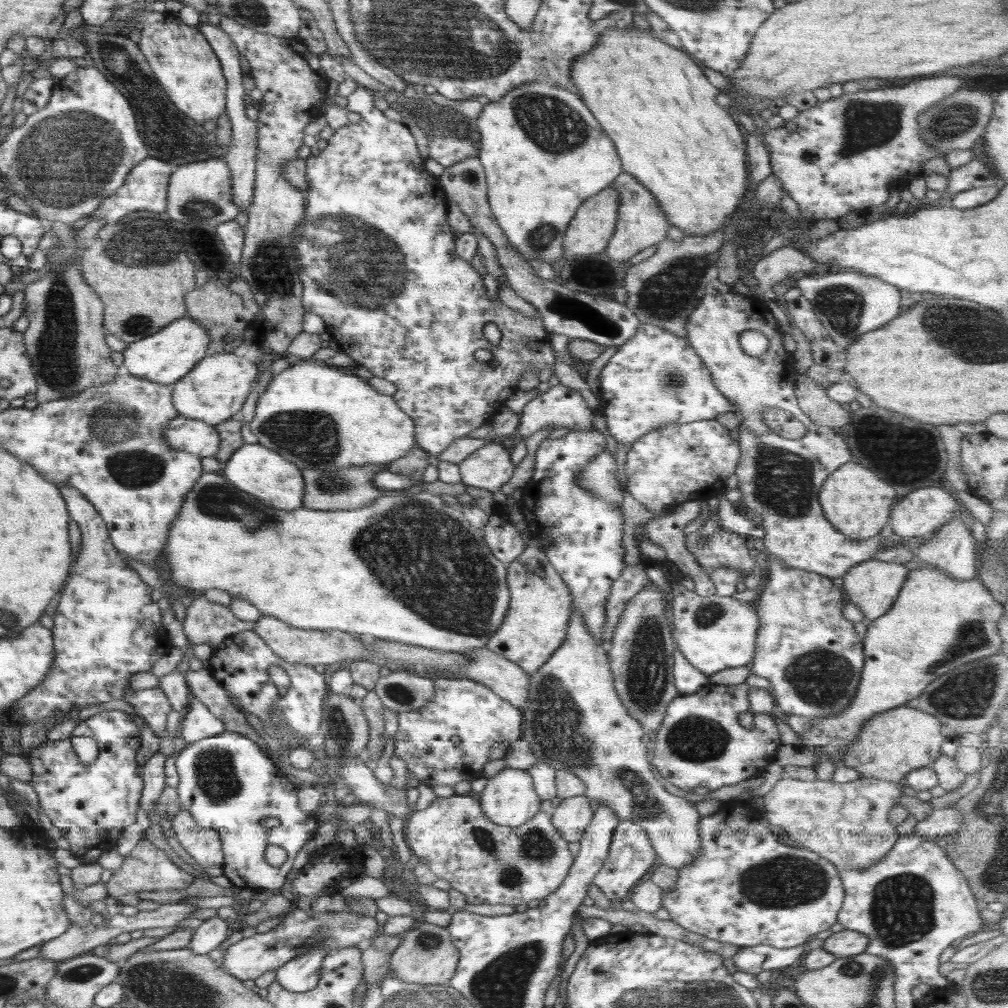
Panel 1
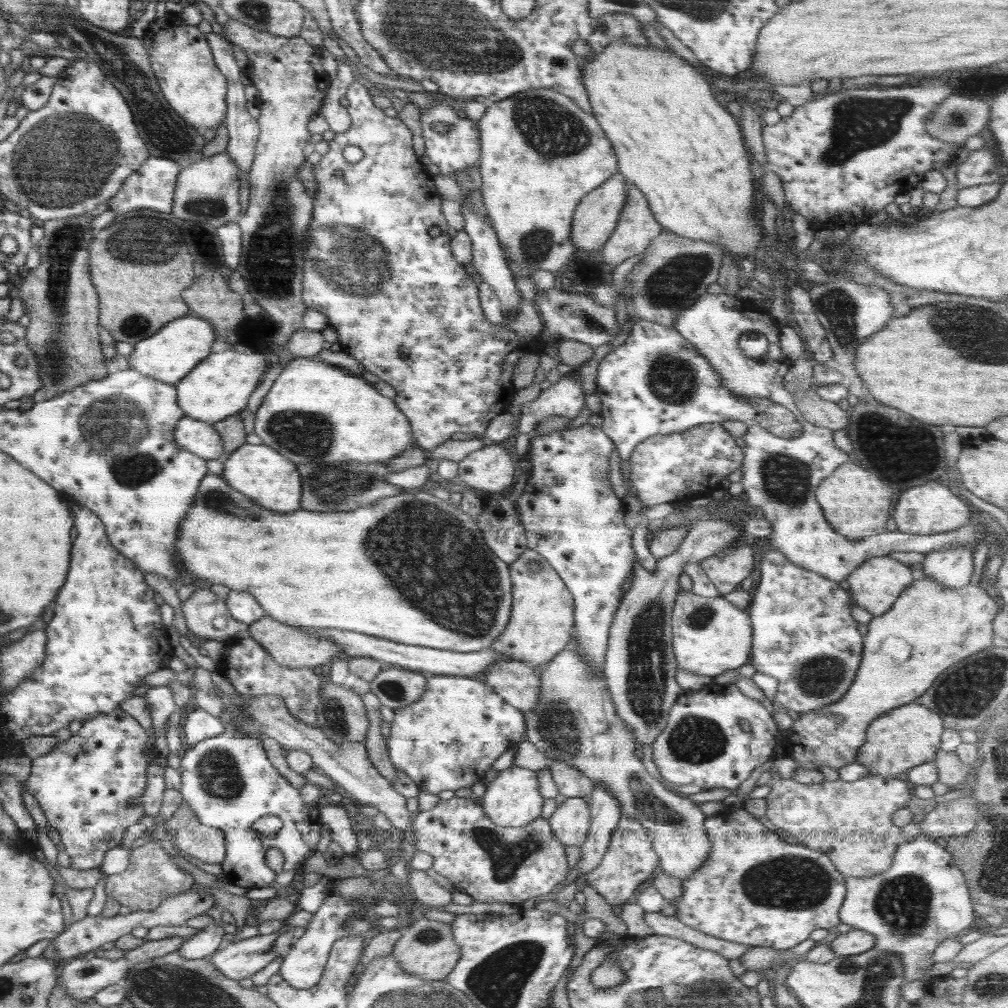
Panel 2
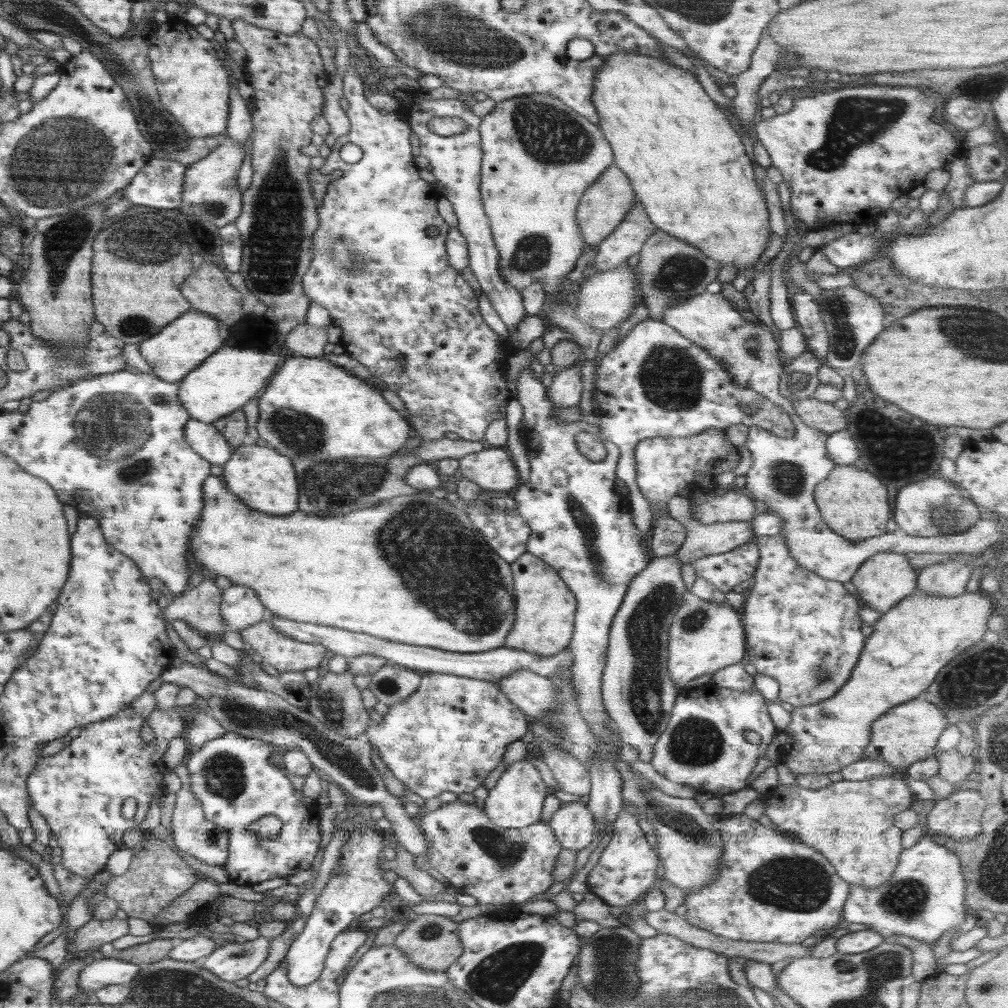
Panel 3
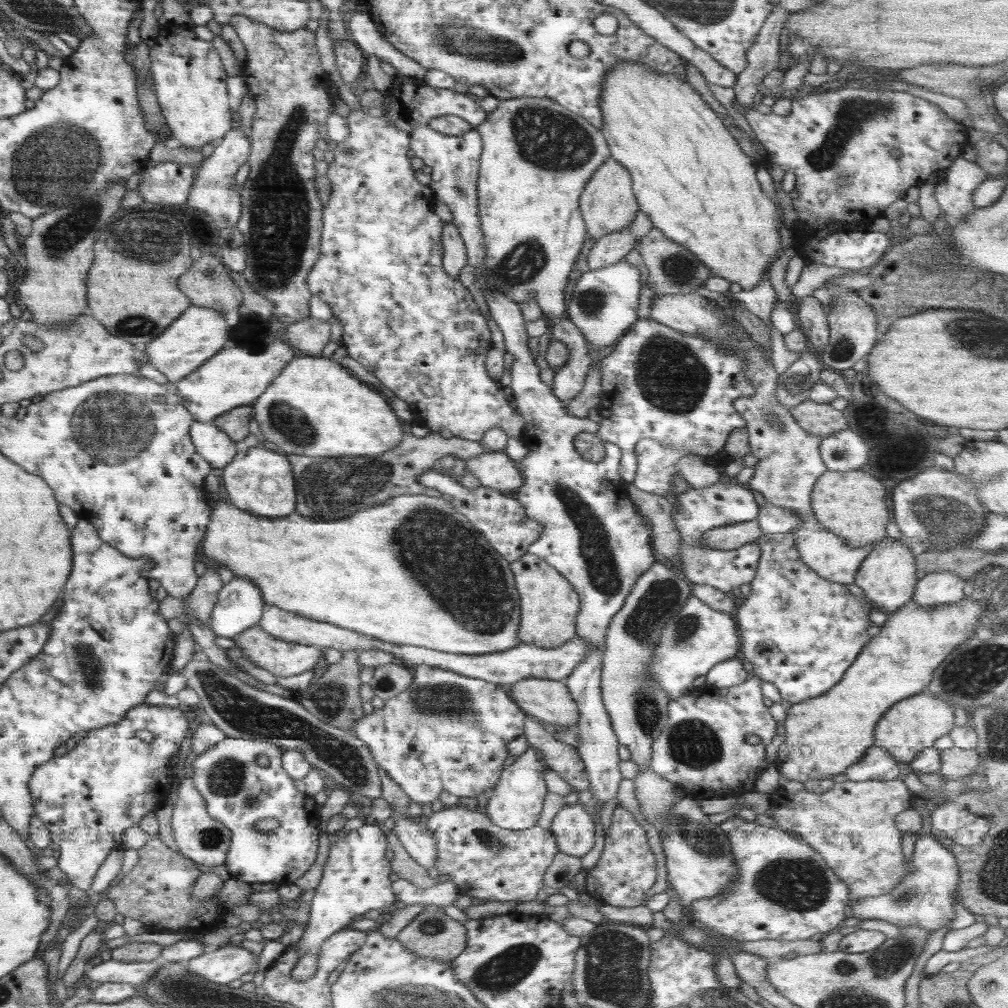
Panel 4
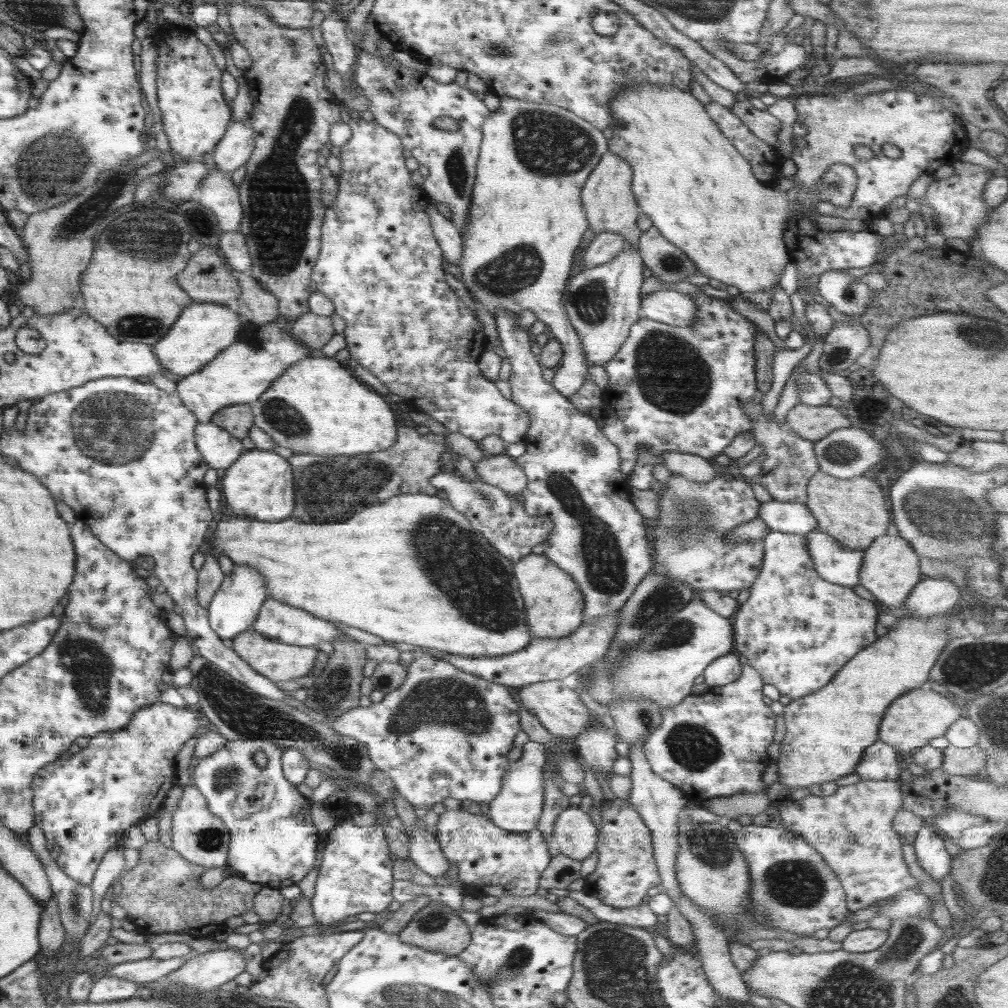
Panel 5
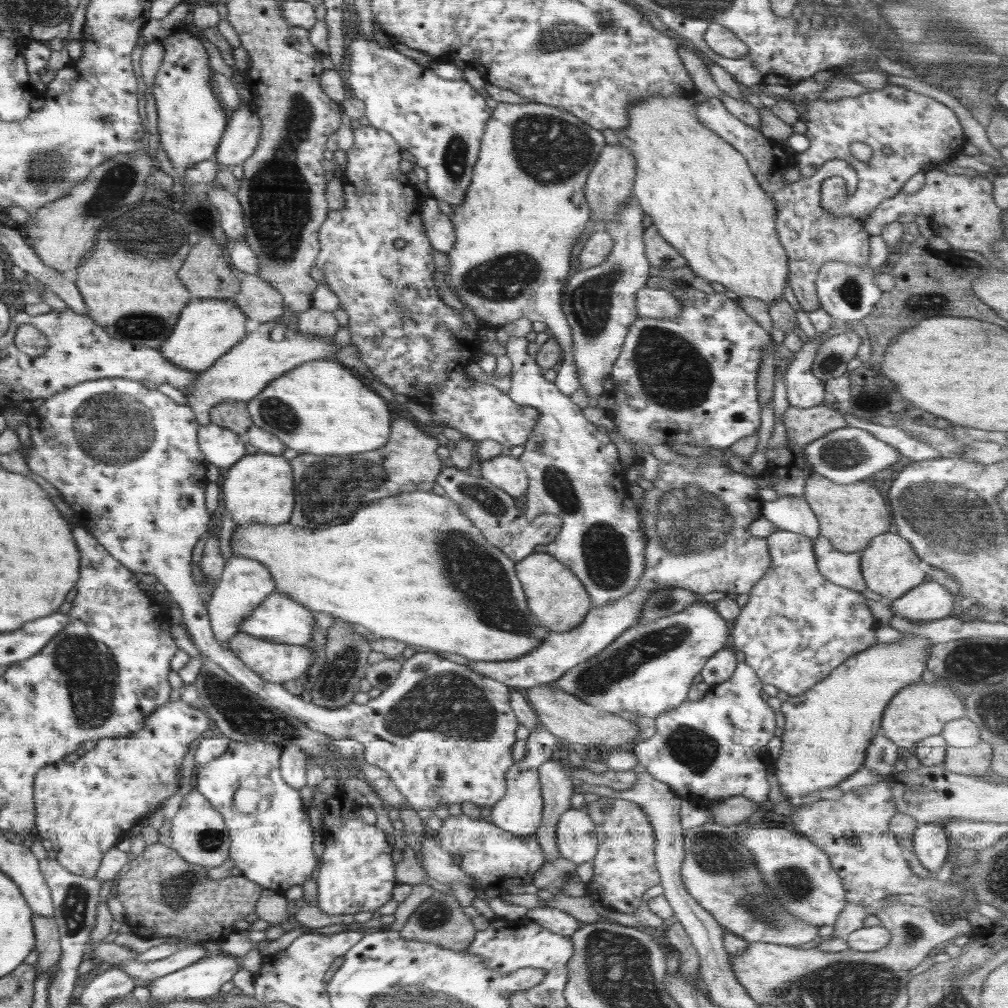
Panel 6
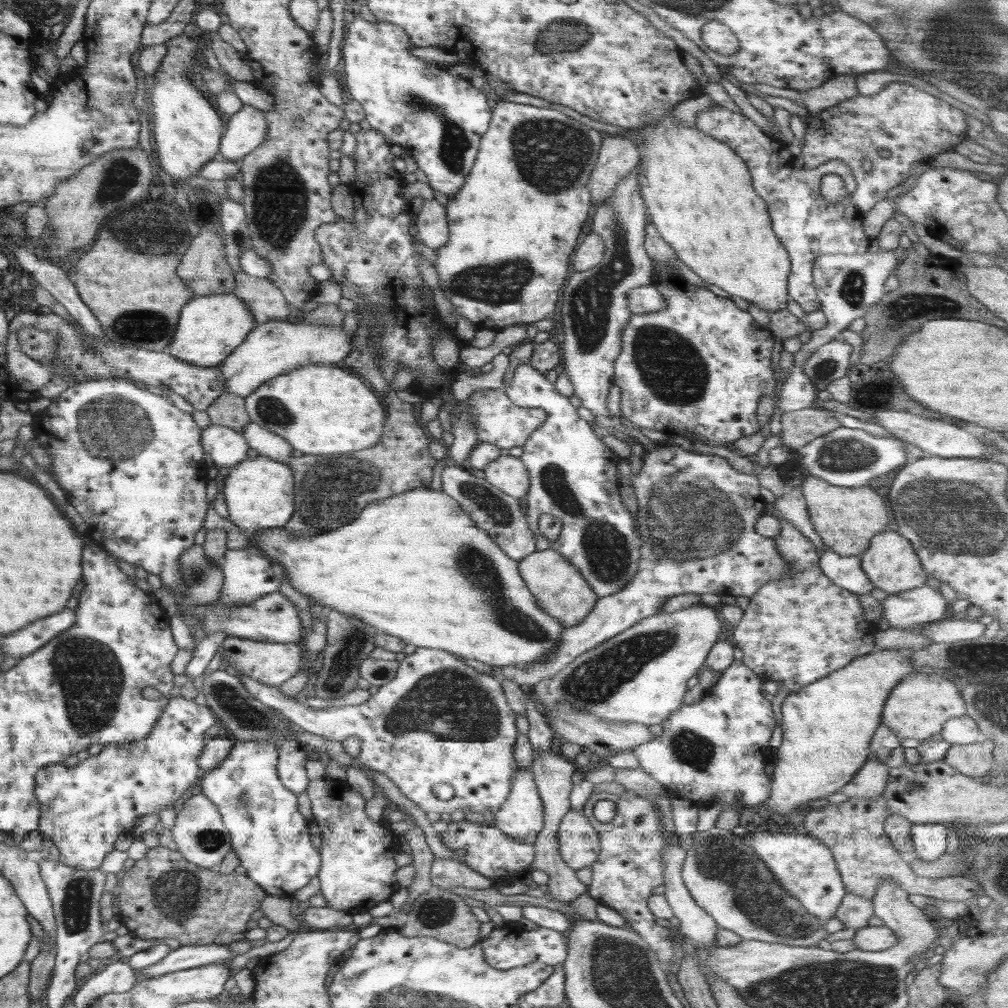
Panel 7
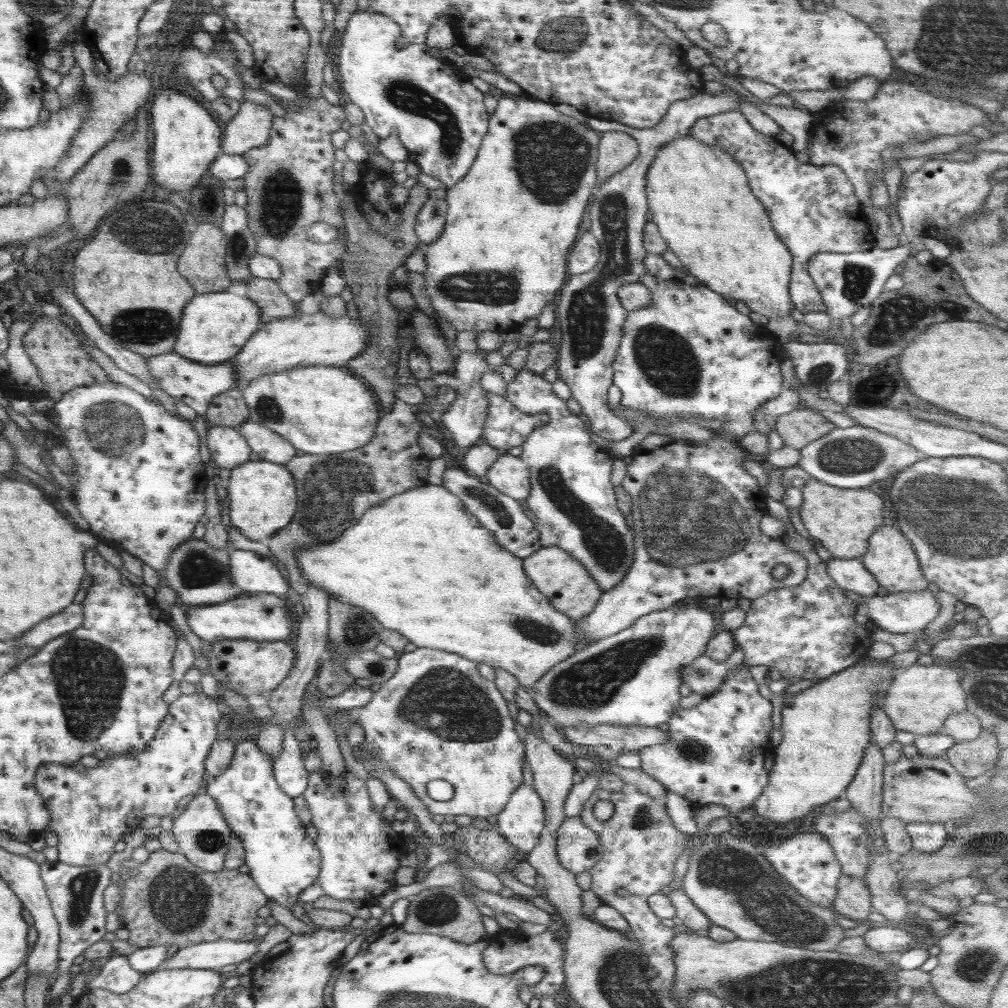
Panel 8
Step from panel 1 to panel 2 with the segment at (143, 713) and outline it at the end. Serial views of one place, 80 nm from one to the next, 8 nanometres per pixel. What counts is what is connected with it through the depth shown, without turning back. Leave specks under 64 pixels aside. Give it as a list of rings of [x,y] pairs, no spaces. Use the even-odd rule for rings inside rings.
[[[158,686],[151,692],[146,692],[143,696],[146,705],[150,705],[152,717],[152,729],[154,729],[156,740],[156,749],[161,753],[161,757],[168,757],[169,748],[167,746],[167,738],[164,733],[164,725],[169,720],[169,717],[174,712],[178,711],[174,702],[174,695],[168,689],[168,686]]]

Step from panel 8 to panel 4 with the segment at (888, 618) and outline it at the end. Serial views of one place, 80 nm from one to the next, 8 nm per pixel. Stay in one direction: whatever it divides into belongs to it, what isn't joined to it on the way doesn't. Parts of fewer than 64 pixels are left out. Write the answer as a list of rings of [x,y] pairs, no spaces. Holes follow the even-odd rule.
[[[952,571],[926,573],[922,579],[917,580],[912,602],[925,609],[937,607],[938,605],[950,605],[960,599],[966,598],[964,595],[964,586],[966,583],[968,582],[965,582],[962,577],[959,577],[958,574]]]

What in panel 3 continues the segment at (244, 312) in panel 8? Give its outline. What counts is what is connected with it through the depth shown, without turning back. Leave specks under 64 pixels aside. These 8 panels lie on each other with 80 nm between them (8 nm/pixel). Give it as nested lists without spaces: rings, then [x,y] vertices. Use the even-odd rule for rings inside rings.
[[[188,310],[182,317],[160,330],[155,337],[140,343],[138,345],[139,353],[151,366],[154,376],[164,379],[166,382],[179,383],[188,373],[225,345],[218,332],[218,323],[219,319],[210,314],[198,310]]]

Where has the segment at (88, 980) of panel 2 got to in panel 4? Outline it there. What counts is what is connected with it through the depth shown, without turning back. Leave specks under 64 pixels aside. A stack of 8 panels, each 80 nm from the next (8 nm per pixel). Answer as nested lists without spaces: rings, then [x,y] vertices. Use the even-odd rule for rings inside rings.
[[[108,960],[97,966],[89,965],[84,977],[96,986],[105,982],[126,982],[138,986],[158,972],[162,966],[164,964],[160,964],[157,960],[130,963]]]

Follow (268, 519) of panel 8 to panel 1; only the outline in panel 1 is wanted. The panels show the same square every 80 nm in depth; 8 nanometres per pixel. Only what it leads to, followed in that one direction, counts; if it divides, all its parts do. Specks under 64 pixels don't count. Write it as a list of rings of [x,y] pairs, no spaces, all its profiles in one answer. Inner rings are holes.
[[[246,443],[238,447],[222,466],[221,473],[237,489],[256,496],[257,500],[268,506],[287,511],[303,506],[304,480],[300,470],[260,443]]]

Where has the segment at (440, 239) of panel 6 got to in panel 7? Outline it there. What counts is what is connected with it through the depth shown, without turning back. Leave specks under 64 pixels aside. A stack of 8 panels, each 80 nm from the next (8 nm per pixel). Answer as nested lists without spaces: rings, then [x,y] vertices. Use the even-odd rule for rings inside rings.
[[[436,200],[425,201],[415,219],[414,236],[435,251],[448,243],[447,209]]]

